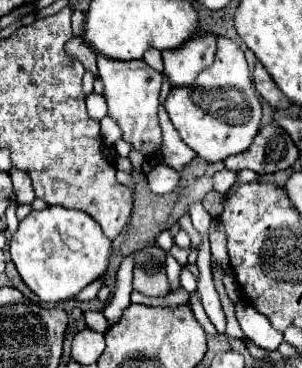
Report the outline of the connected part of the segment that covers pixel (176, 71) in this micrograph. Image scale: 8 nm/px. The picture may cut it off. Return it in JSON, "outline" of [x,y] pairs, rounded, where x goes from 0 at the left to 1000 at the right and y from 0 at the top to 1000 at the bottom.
{"outline":[[[699,84],[639,95],[619,117],[573,139],[540,139],[546,204],[566,231],[639,231],[652,204],[705,177],[719,139],[719,95]]]}

